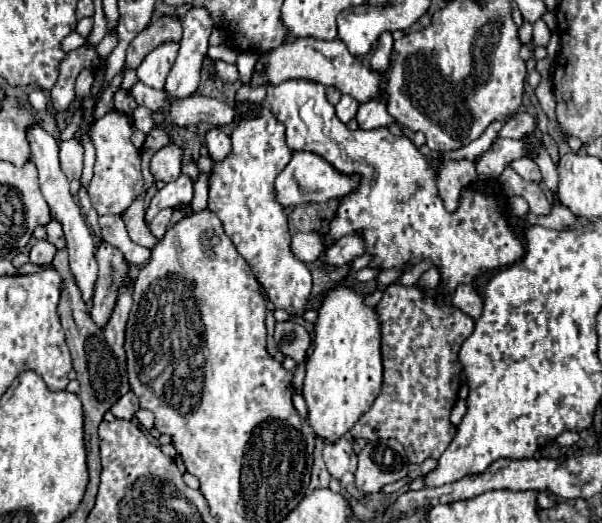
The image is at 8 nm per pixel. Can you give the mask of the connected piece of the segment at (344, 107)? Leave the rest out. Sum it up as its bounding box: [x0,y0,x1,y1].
[335,96,359,124]

